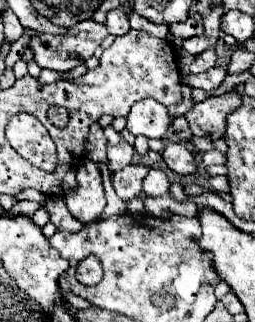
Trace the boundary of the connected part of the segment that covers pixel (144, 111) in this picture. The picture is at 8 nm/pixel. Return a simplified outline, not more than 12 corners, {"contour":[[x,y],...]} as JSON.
{"contour":[[153,99],[137,101],[127,115],[135,137],[163,139],[171,117]]}

